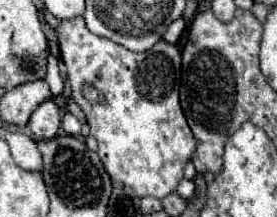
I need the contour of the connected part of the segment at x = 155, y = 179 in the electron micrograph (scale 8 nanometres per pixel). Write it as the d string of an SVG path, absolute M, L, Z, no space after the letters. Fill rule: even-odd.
M84 17L60 21L58 41L60 41L62 59L66 57L68 81L72 85L72 97L86 113L86 121L90 125L90 135L94 135L98 141L98 155L100 155L110 179L132 187L132 191L138 197L150 195L156 199L164 199L168 193L174 193L178 183L184 177L184 173L182 173L184 165L192 159L192 153L196 151L196 139L192 137L192 131L188 129L186 117L180 107L180 97L178 97L180 51L166 41L158 41L152 49L148 49L144 53L128 51L126 47L122 47L106 37L90 33L84 23ZM84 83L92 83L106 99L102 103L86 101L82 97Z

